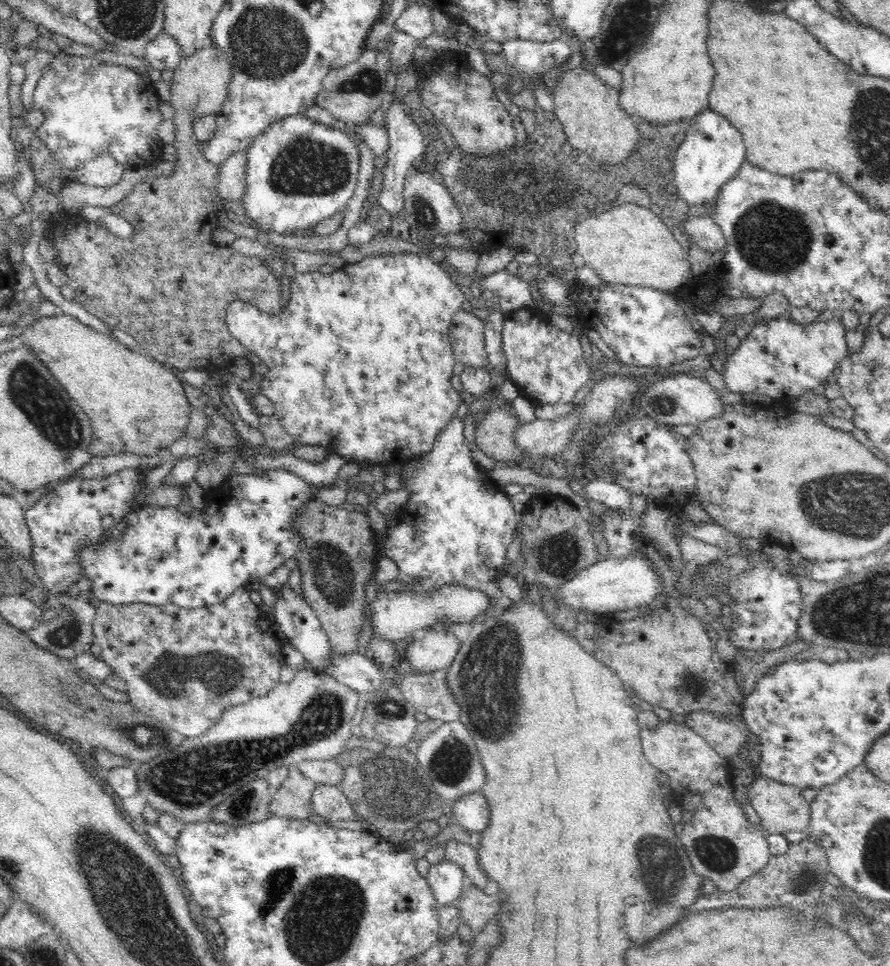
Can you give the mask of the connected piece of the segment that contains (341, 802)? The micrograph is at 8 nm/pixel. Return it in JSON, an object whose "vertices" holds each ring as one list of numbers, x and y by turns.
{"vertices":[[318,784,311,796,311,807,316,815,331,820,359,819,341,785]]}

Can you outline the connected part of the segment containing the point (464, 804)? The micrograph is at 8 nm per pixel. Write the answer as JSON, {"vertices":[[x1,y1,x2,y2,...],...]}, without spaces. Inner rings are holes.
{"vertices":[[482,791,458,798,453,803,452,820,470,832,482,833,490,822,490,809]]}

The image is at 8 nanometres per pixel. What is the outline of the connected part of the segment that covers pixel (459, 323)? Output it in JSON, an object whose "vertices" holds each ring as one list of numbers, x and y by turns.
{"vertices":[[461,309,454,315,449,341,457,362,462,362,466,367,487,368,496,377,485,347,484,329,485,321,478,319,474,313]]}

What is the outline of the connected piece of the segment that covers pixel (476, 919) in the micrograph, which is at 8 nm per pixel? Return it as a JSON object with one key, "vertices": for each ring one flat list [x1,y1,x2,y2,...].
{"vertices":[[472,884,470,890,463,891,456,902,462,922,468,924,474,936,486,928,486,924,501,910,499,896,488,896,481,888]]}

